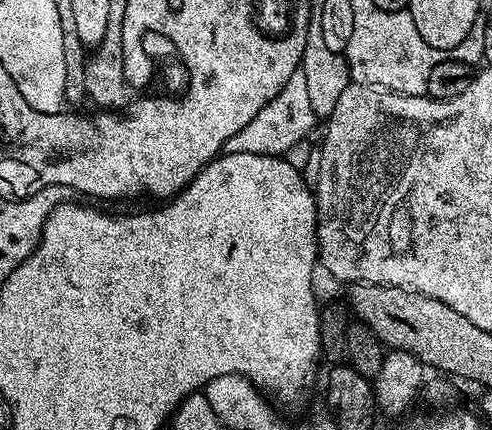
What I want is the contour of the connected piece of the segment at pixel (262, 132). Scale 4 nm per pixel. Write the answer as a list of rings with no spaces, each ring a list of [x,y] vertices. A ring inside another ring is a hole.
[[[299,70],[292,74],[292,78],[288,78],[288,82],[284,82],[284,90],[280,90],[280,94],[276,94],[276,98],[272,98],[272,102],[268,102],[268,106],[264,106],[264,110],[260,110],[256,118],[248,122],[248,126],[244,126],[244,130],[236,130],[236,134],[228,138],[224,152],[225,154],[260,154],[282,158],[290,154],[286,152],[292,151],[313,130],[314,123],[316,123],[316,117],[308,102],[304,74]]]

